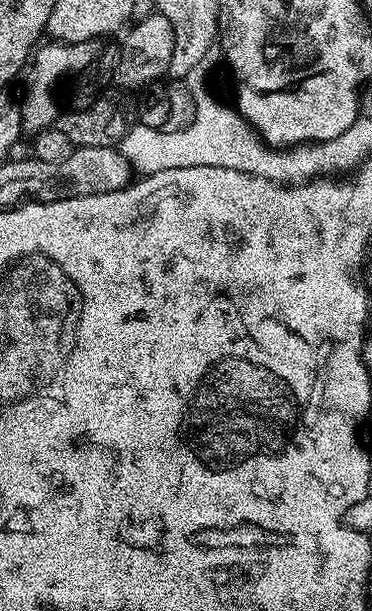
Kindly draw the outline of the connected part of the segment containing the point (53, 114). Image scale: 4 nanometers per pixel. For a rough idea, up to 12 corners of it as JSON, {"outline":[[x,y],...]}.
{"outline":[[97,40],[48,41],[27,68],[18,119],[30,133],[62,114],[60,90],[99,53]]}

